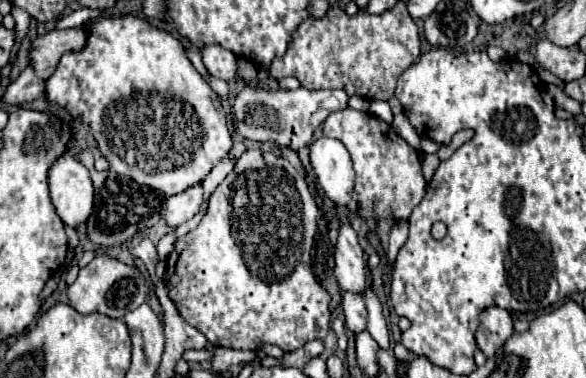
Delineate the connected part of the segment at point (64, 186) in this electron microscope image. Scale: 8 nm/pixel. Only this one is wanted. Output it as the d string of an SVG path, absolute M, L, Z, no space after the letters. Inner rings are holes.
M61 155L49 171L51 201L69 227L87 223L93 213L93 181L89 169L73 155Z

